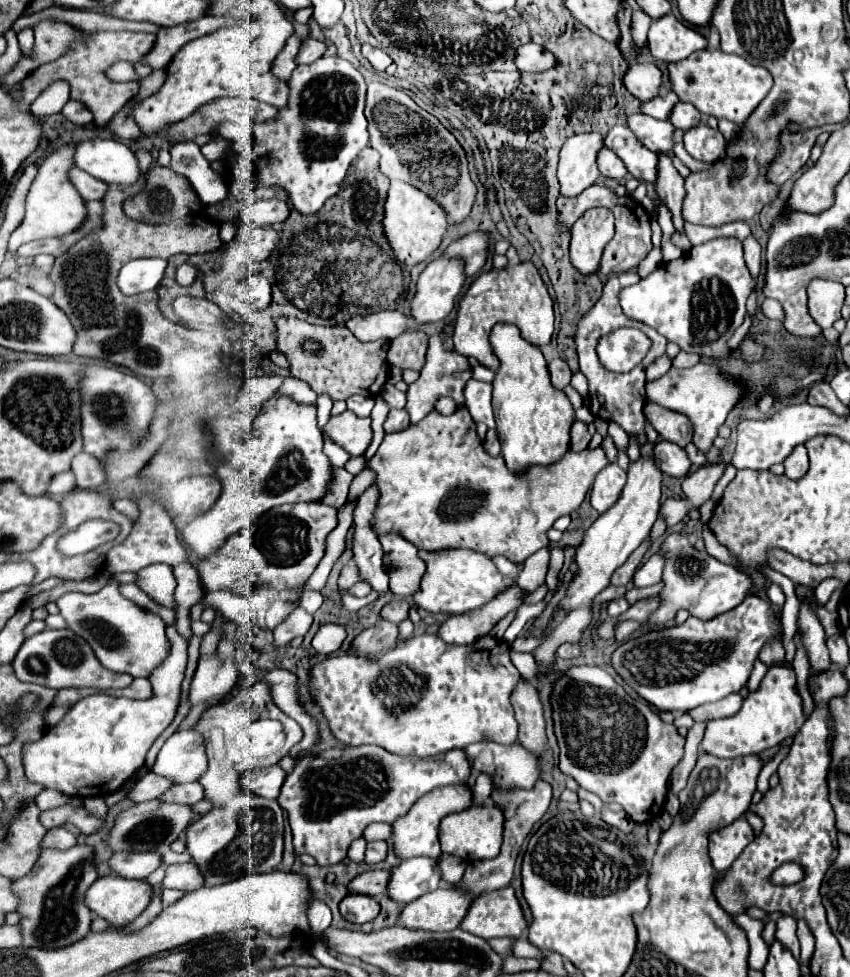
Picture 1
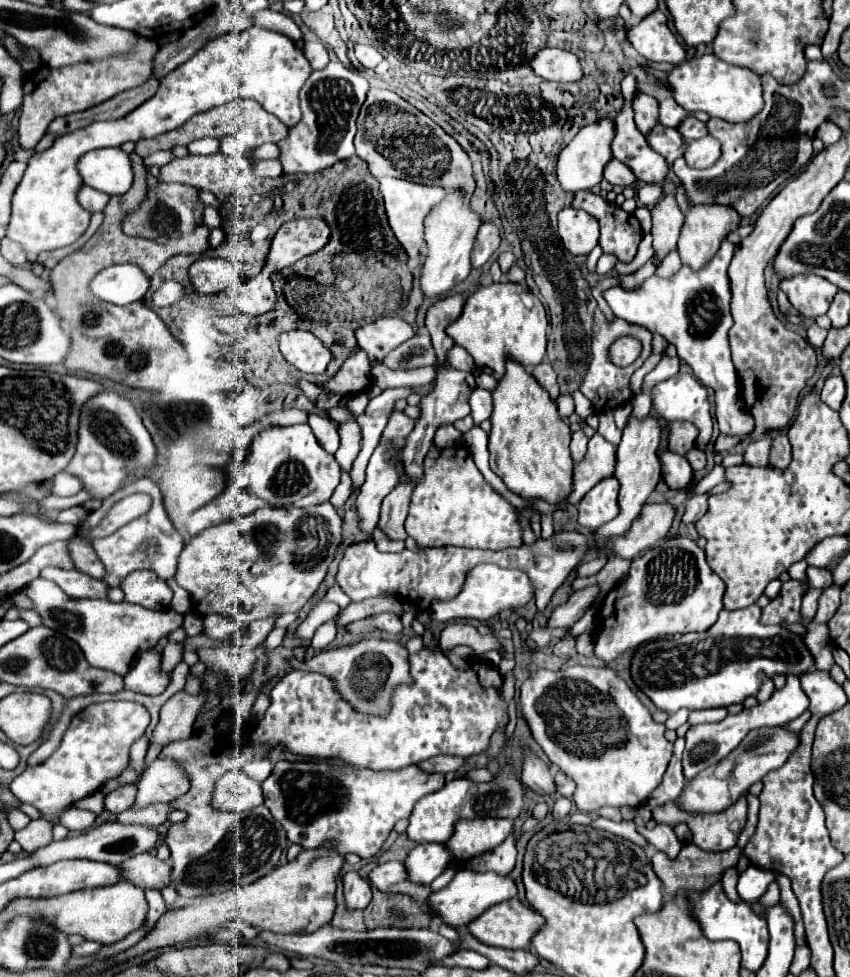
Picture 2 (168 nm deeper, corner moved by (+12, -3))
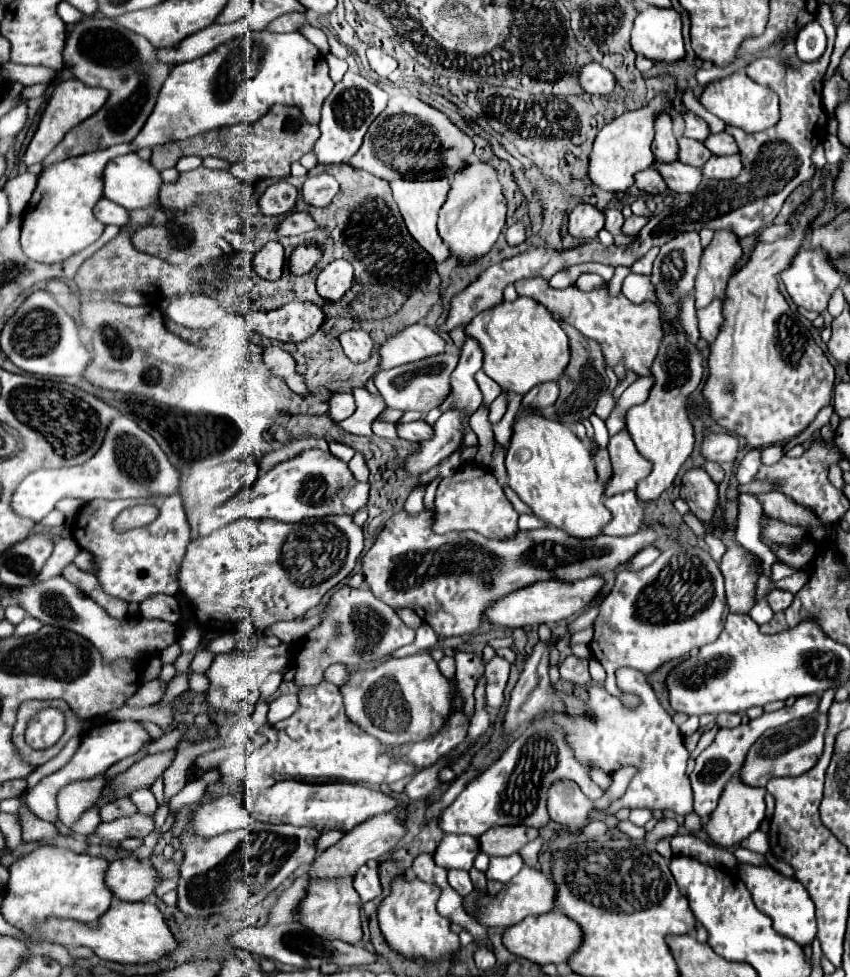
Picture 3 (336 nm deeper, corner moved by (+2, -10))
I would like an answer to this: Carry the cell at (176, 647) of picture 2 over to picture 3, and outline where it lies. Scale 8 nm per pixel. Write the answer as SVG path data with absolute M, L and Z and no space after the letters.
M151 680L151 682L143 682L139 686L139 690L125 702L127 706L133 708L145 708L145 706L153 706L163 698L165 692L165 684L161 684L159 680Z

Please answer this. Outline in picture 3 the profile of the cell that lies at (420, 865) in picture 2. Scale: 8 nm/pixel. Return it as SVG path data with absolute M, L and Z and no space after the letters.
M449 834L441 840L439 848L435 850L435 862L439 866L445 866L447 870L459 868L459 870L471 870L475 856L479 854L479 838L469 834Z

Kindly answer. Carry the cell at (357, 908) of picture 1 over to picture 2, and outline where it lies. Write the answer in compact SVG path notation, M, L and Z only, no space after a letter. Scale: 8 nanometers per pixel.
M351 871L343 877L343 895L351 911L363 911L371 903L371 885L359 873Z

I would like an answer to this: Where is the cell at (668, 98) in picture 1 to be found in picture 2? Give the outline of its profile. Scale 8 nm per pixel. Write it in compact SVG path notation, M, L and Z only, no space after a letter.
M671 97L659 103L659 123L663 123L665 127L677 127L677 123L681 123L685 115L687 111L683 111L683 107L679 107Z

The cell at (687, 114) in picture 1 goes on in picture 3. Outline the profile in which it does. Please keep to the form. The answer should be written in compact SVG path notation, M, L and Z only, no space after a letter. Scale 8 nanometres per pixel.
M727 132L721 134L711 134L705 142L703 142L715 156L727 156L727 154L737 154L739 146L735 142L735 138Z

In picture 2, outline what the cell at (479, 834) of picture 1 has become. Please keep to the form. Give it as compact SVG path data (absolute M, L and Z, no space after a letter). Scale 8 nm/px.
M459 819L453 827L453 835L445 845L455 861L467 861L485 851L495 849L511 831L513 819Z

